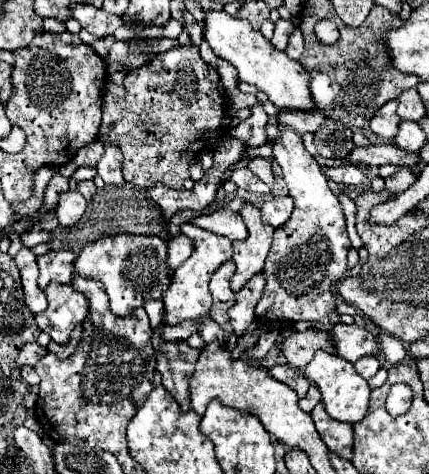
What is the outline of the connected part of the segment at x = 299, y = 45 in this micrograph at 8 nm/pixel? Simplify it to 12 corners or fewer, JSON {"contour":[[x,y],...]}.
{"contour":[[296,27],[290,35],[286,55],[300,59],[304,51],[302,31]]}

